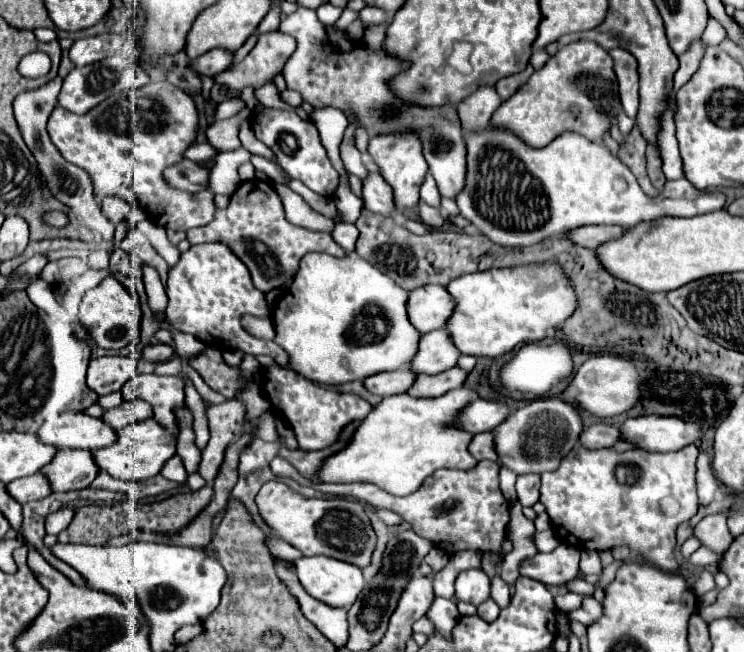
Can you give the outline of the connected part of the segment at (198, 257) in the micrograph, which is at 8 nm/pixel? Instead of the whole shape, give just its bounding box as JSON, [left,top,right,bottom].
[166,244,288,366]

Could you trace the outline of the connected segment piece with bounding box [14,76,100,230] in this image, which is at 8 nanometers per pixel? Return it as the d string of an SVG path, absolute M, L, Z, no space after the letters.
M58 76L56 80L52 80L50 84L44 84L40 86L38 90L32 90L32 92L22 92L16 96L14 100L14 116L16 116L16 122L18 122L18 128L20 128L20 134L26 142L26 146L30 148L30 152L34 154L36 162L38 162L38 170L42 174L42 178L46 180L46 186L50 190L50 194L60 200L62 204L70 206L78 218L84 220L84 224L92 230L94 224L90 224L90 214L92 212L100 212L100 206L96 208L96 200L94 200L94 192L92 192L92 180L90 176L76 164L68 162L62 158L62 154L58 152L58 148L52 144L50 140L50 134L46 130L46 124L48 124L48 118L52 114L52 110L56 108L58 104L58 94L60 94L60 88L62 88L62 78Z

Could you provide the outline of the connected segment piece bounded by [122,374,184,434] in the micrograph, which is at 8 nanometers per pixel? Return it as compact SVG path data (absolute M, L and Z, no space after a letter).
M138 374L124 386L126 400L142 398L152 404L154 418L172 434L178 434L174 408L184 404L184 384L178 376Z

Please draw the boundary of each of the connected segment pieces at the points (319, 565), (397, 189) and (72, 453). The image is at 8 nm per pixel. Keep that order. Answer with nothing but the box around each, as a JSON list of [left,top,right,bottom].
[[294,556,366,608],[370,134,426,212],[42,448,100,492]]

